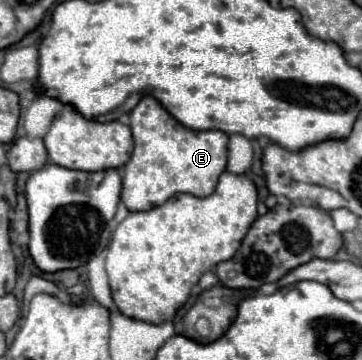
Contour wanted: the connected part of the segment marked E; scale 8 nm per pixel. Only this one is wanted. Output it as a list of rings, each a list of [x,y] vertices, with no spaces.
[[[144,96],[138,106],[130,112],[130,130],[134,136],[134,152],[128,164],[124,166],[122,178],[122,202],[128,210],[150,210],[160,206],[168,198],[176,194],[194,194],[194,196],[210,196],[218,184],[220,174],[226,168],[226,146],[228,134],[220,130],[190,130],[182,126],[154,96]]]

